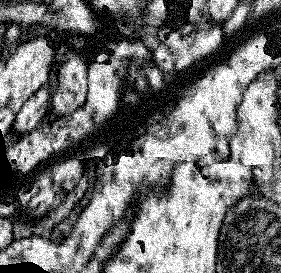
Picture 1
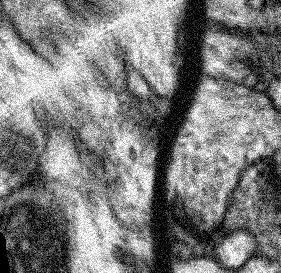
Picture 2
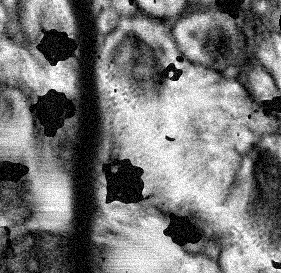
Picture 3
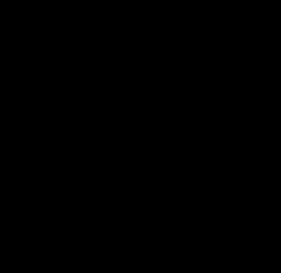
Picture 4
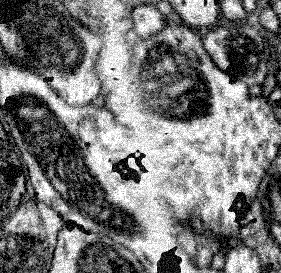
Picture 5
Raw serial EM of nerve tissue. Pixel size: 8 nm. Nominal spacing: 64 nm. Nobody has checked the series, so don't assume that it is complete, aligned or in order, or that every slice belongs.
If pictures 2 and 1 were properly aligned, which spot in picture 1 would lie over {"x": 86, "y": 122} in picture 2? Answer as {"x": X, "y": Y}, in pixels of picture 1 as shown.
{"x": 228, "y": 96}

